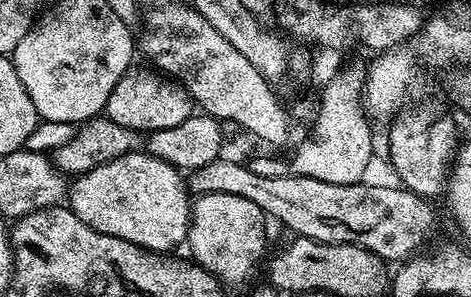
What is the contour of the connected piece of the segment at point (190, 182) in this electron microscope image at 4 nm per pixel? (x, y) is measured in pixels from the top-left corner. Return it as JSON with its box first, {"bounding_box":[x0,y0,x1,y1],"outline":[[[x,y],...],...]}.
{"bounding_box":[187,157,433,261],"outline":[[[222,157],[188,172],[187,186],[194,196],[207,193],[231,193],[255,201],[270,220],[278,219],[294,236],[324,243],[350,243],[378,255],[386,261],[405,261],[416,256],[433,231],[433,211],[430,200],[400,185],[380,187],[364,181],[351,185],[333,185],[285,173],[260,175],[233,159]]]}

